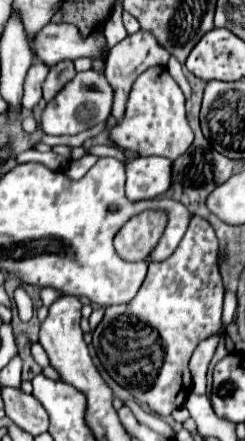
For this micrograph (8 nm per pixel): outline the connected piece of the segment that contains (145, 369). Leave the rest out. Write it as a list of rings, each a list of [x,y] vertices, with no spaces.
[[[192,216],[190,226],[182,242],[174,250],[174,254],[166,258],[164,262],[148,266],[148,276],[142,288],[138,290],[136,298],[132,298],[132,302],[128,304],[116,304],[116,306],[106,308],[102,322],[92,332],[94,336],[92,344],[106,372],[120,386],[124,386],[138,402],[150,406],[150,410],[156,412],[158,416],[168,416],[176,408],[184,406],[190,394],[192,378],[190,378],[188,362],[190,362],[194,348],[202,340],[222,332],[224,328],[222,326],[222,300],[224,300],[224,284],[222,284],[220,268],[218,268],[218,238],[210,222],[206,222],[200,216]]]

